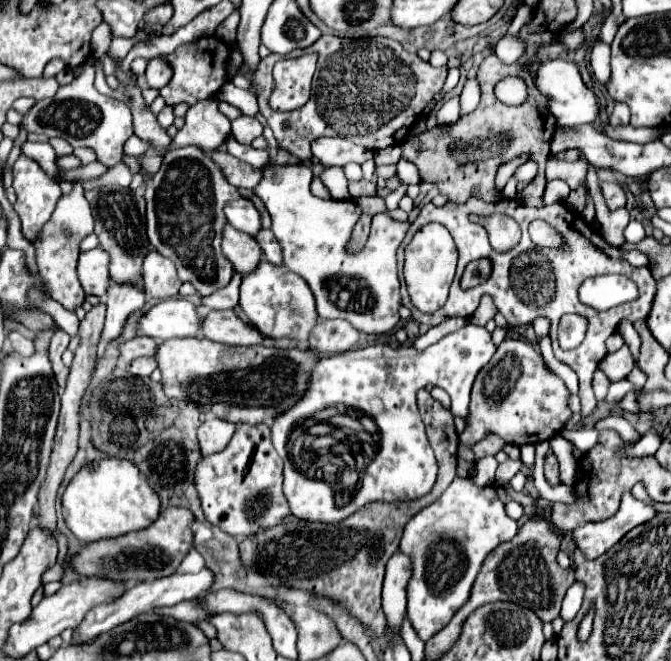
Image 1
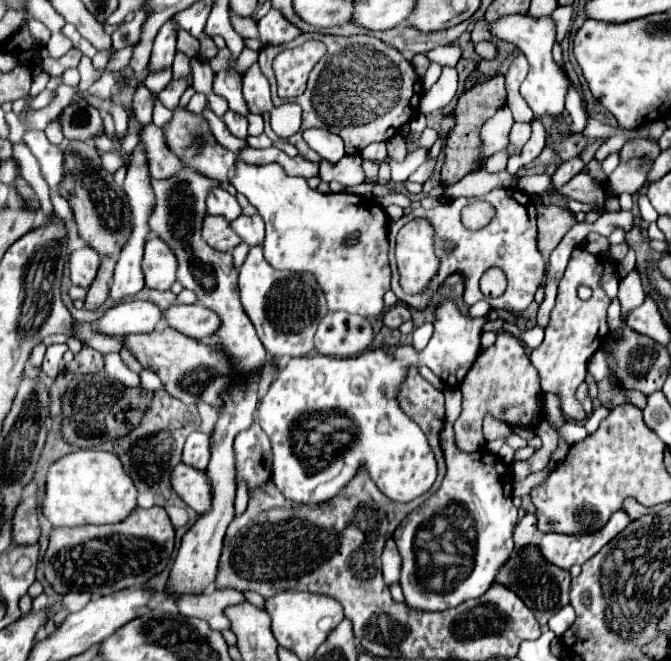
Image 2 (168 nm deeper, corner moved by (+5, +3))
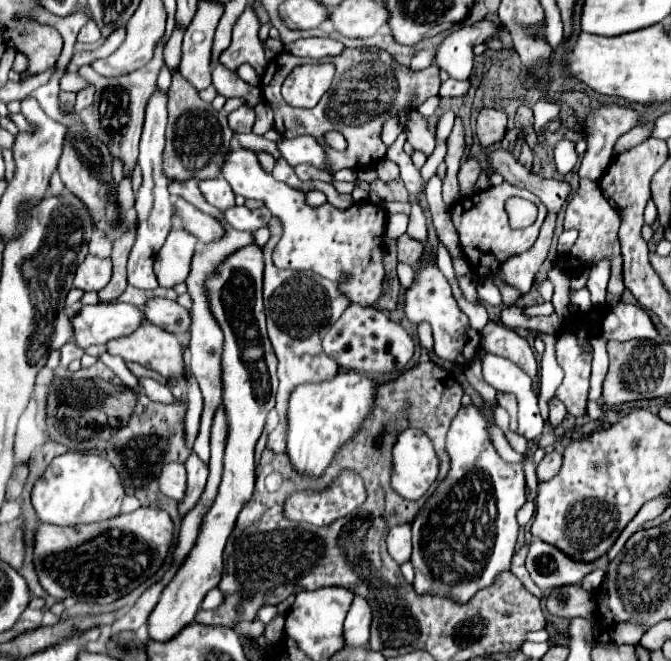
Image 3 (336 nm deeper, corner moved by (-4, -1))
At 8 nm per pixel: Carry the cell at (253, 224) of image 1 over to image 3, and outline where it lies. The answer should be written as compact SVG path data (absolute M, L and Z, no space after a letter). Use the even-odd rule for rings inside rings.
M223 178L199 182L199 188L201 188L205 200L207 200L211 206L215 206L217 210L225 212L225 210L229 210L229 208L235 206L235 194L233 194L233 190L229 188L229 182L225 182Z

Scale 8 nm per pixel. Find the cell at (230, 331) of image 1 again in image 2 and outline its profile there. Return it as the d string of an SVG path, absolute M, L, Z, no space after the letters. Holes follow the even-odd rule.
M174 304L164 310L164 322L190 338L208 338L220 326L218 316L200 304Z

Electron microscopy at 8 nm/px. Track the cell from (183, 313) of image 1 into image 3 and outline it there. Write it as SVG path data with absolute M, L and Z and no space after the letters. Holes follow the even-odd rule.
M99 302L95 306L85 306L75 318L75 342L79 348L91 344L103 346L117 336L133 334L145 322L145 314L135 304L121 302Z

